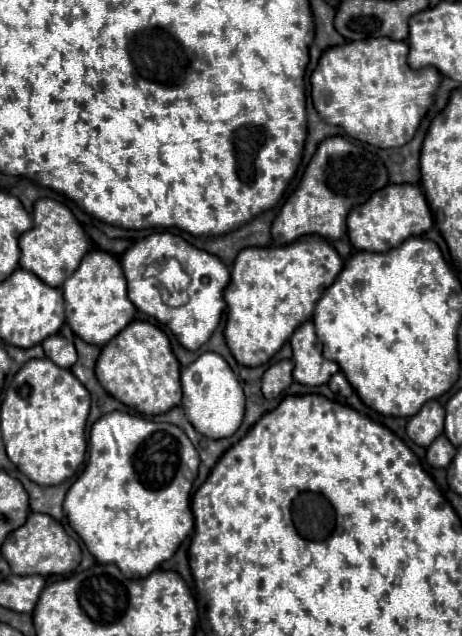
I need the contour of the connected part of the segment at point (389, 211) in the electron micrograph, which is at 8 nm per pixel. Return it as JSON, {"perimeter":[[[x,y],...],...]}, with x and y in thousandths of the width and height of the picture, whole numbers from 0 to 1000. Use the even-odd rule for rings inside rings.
{"perimeter":[[[835,291],[814,300],[792,319],[762,325],[753,338],[753,373],[771,392],[788,395],[840,395],[861,388],[892,369],[918,369],[939,354],[922,310],[905,291]]]}

